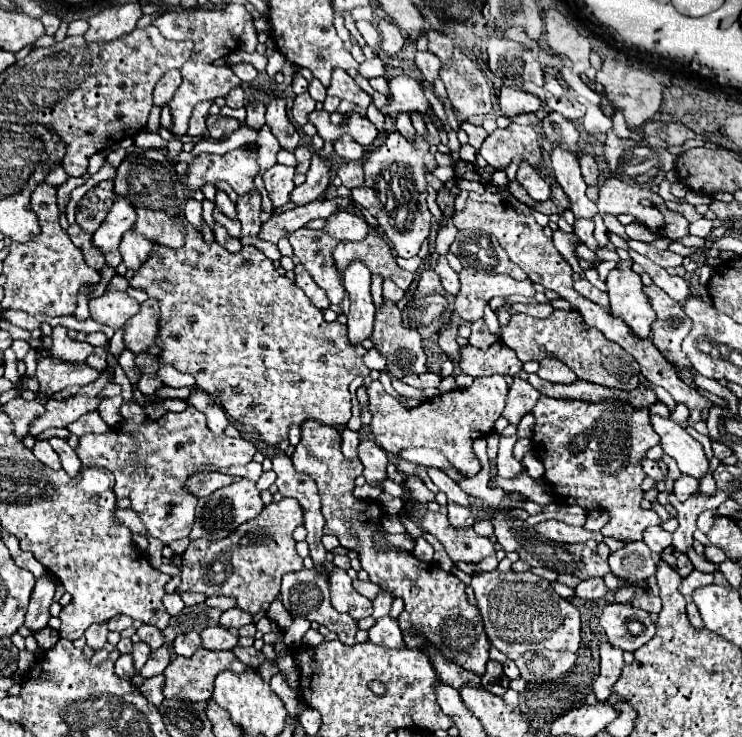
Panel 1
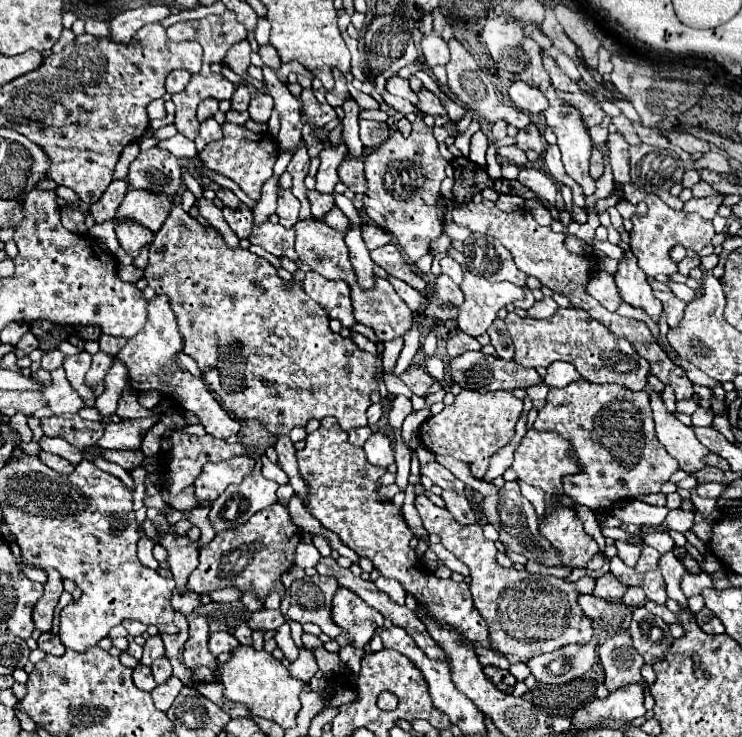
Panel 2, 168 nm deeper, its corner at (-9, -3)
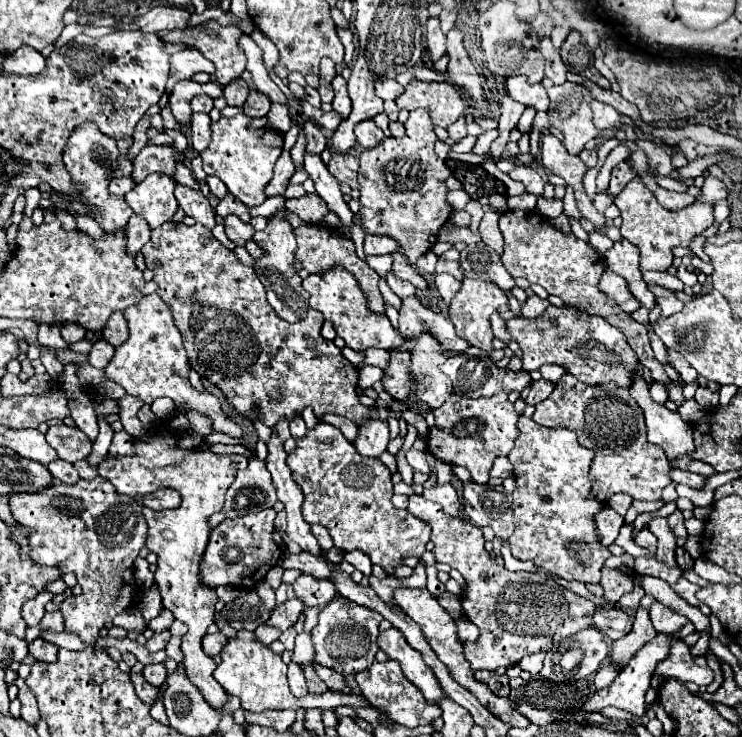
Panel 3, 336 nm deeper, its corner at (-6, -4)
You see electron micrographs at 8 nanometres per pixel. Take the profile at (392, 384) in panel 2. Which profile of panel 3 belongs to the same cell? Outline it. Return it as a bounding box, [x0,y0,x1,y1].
[362,349,390,369]

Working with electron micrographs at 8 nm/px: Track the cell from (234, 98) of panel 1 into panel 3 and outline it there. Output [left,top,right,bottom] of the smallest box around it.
[224,79,250,107]

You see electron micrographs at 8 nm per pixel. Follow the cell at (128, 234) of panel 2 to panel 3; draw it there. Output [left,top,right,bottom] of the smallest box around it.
[64,123,134,233]

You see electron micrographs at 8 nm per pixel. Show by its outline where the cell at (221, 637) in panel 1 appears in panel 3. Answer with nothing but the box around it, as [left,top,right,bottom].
[202,633,228,657]

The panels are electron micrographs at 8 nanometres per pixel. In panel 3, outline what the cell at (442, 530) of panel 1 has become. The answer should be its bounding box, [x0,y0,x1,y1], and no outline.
[408,495,596,671]

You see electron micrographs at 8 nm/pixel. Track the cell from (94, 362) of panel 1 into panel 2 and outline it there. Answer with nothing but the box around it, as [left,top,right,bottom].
[99,334,127,356]

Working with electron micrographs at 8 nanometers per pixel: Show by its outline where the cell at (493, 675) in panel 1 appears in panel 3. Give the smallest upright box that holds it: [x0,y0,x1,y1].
[474,671,510,697]

